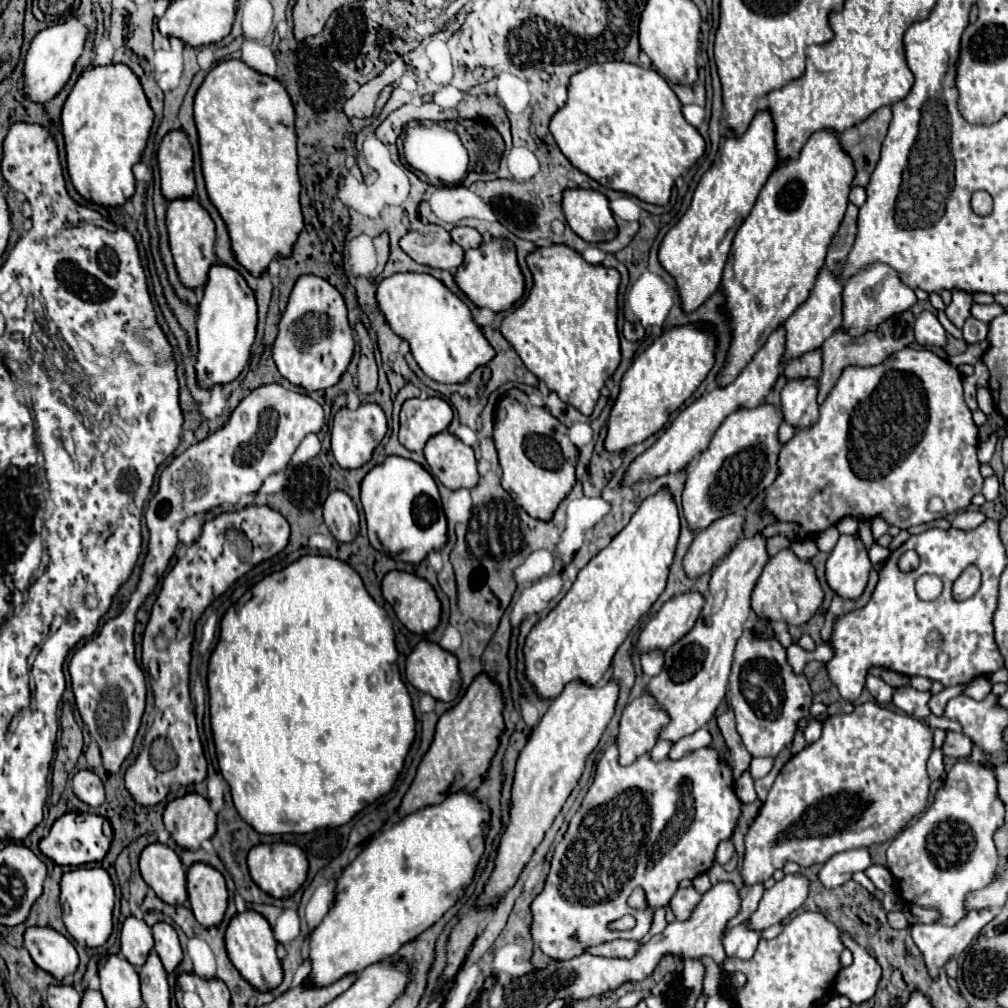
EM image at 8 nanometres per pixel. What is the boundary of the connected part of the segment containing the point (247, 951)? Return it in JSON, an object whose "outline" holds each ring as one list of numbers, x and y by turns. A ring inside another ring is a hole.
{"outline":[[246,910,246,912,236,914,226,928,224,940,226,940,230,962,238,968,242,978,246,978,254,988,272,990,282,982,282,968,280,968,280,960,276,954,278,942,272,934,268,920,262,914,258,914,256,910]]}

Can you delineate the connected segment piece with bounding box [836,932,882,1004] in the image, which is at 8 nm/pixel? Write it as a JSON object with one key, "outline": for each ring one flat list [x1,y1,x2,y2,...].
{"outline":[[844,932,842,942,848,950,852,950,854,962,850,968,840,970,840,974,836,976,836,992,846,996,852,1004,862,1004,874,996,882,970,878,962,864,948,854,944,854,940]]}

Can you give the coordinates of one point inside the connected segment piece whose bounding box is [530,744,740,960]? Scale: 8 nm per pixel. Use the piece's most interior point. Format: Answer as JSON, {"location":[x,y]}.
{"location":[651,824]}

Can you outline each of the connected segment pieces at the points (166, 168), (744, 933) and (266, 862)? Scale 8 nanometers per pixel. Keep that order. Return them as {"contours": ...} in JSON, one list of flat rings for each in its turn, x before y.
{"contours":[[[170,130,158,148,158,166,162,178,162,194,172,198,186,198,194,194,194,154,184,130]],[[742,922,740,926,732,928,726,936,724,936,724,950,726,956,730,958,740,958,740,960,750,960,756,952,760,934,748,930,746,922]],[[274,842,274,844,256,844,248,852,248,868,252,880,270,896,274,898,288,898,292,896,308,874,308,860,300,846,288,844,288,842]]]}

